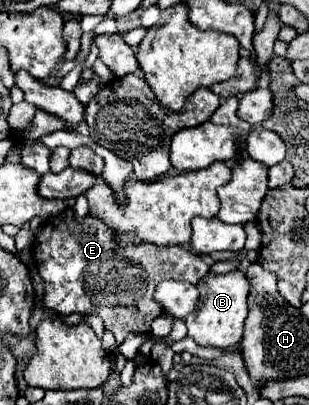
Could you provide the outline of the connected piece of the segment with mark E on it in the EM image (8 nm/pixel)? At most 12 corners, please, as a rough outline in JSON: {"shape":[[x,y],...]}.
{"shape":[[73,208],[31,248],[45,306],[95,314],[121,344],[163,314],[163,280],[209,266],[183,246],[119,246]]}

